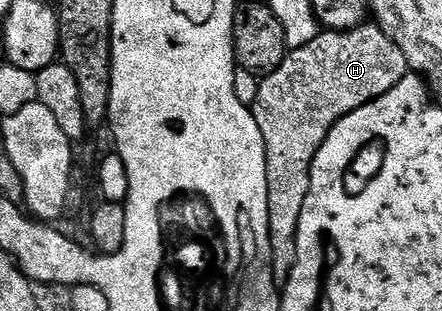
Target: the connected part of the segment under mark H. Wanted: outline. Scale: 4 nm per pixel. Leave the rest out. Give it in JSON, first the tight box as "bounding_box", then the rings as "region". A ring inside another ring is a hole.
{"bounding_box":[250,24,409,267],"region":[[[375,24],[356,26],[352,30],[329,30],[320,32],[304,47],[288,50],[282,64],[273,74],[263,75],[256,99],[250,102],[254,120],[264,141],[266,160],[266,184],[268,185],[268,239],[282,245],[284,267],[291,267],[296,259],[296,237],[298,220],[302,216],[302,204],[310,192],[310,168],[318,148],[326,140],[330,128],[338,124],[350,112],[370,104],[378,96],[390,92],[394,84],[409,73],[406,56],[392,39],[384,35],[383,29]]]}

